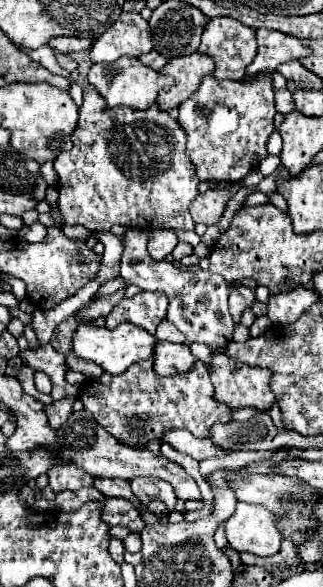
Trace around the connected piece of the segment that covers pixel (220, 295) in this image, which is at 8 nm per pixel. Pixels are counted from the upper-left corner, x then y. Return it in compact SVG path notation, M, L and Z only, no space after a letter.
M131 228L125 232L121 276L127 280L127 284L135 284L141 290L165 292L169 298L167 320L185 336L187 342L199 342L205 346L211 346L211 344L227 346L231 342L231 334L235 326L229 314L229 306L227 306L227 298L229 298L227 282L209 270L201 270L201 268L181 270L167 260L157 262L149 258L145 250L145 242L147 242L145 230Z

